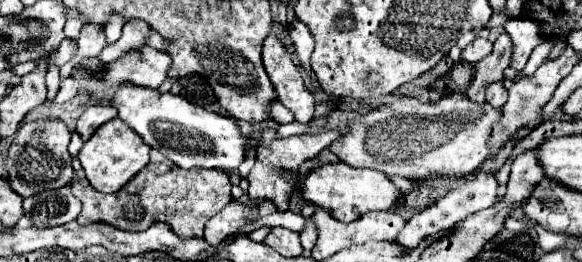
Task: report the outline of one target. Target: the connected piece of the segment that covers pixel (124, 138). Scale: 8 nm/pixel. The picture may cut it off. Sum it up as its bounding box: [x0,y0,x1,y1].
[78,119,150,193]

